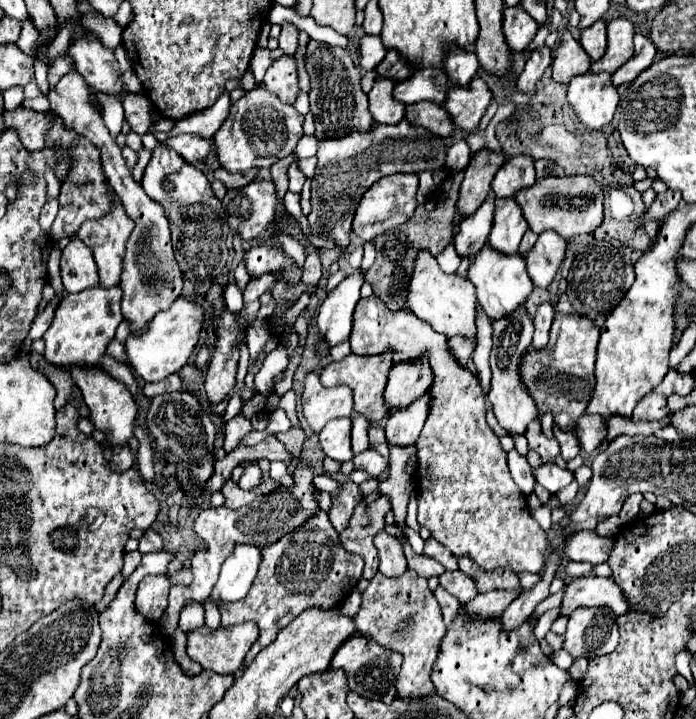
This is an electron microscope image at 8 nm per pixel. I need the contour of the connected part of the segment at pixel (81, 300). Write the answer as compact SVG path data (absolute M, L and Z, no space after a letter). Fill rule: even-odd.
M95 286L81 290L77 294L65 294L49 330L43 336L45 358L53 364L63 364L63 366L97 364L99 358L105 354L105 348L113 340L117 326L123 320L121 300L123 300L121 286L111 286L111 288Z

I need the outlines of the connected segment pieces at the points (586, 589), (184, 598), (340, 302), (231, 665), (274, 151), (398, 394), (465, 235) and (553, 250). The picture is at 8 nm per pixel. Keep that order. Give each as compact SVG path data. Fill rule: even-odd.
M599 576L575 578L565 586L565 598L561 602L561 614L569 616L579 606L609 608L617 616L633 610L633 604L627 600L627 596L615 584L615 580L613 578L599 578Z
M301 462L297 466L297 472L293 474L295 478L295 486L291 490L287 488L279 488L275 492L271 492L269 496L257 500L257 504L251 504L247 508L239 508L239 510L227 510L227 508L205 508L205 512L201 512L195 520L195 532L205 540L207 550L205 552L195 552L193 560L191 560L191 570L193 570L193 584L189 588L171 588L169 594L169 606L163 612L161 620L159 620L159 628L163 630L163 636L171 636L177 628L177 620L181 610L191 604L191 602L203 602L209 592L213 590L213 584L217 582L217 572L221 568L221 564L225 562L225 556L229 556L229 552L233 552L233 548L237 544L261 544L261 546L269 546L273 542L277 542L283 534L291 532L293 528L301 526L309 516L313 516L313 512L317 512L317 502L313 496L313 470L305 468Z
M357 270L349 274L335 290L327 294L317 310L319 338L327 340L331 346L345 342L351 332L353 310L359 302L359 290L365 282L365 272Z
M253 622L237 624L233 628L217 628L215 632L203 626L187 634L187 654L191 660L199 662L205 670L213 670L217 674L235 674L243 666L245 654L257 642L257 638L259 638L259 628Z
M255 88L251 92L245 92L245 96L231 106L229 118L215 134L215 144L219 148L219 164L229 172L247 172L255 166L269 168L277 160L289 156L301 136L303 116L293 106L277 100L277 96L273 96L265 88ZM243 118L247 130L243 130Z
M421 354L411 360L395 362L393 368L389 370L385 402L393 412L393 408L405 406L413 402L417 396L421 396L421 392L427 392L431 382L433 382L433 370L429 366L427 354Z
M489 196L473 214L461 220L461 230L455 236L455 248L459 256L473 258L477 248L483 248L493 224L493 210L495 210L495 196Z
M547 230L547 232L539 234L537 244L525 256L527 274L535 286L547 288L553 282L553 278L565 258L565 252L567 252L567 240L557 236L557 232Z

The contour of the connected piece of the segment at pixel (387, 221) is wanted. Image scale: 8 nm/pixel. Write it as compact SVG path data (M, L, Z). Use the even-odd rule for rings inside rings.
M393 174L393 176L385 176L381 178L377 184L373 184L373 188L369 188L361 202L357 204L355 216L353 216L353 232L361 238L361 240L373 240L375 236L405 224L415 208L417 208L417 200L415 200L415 192L417 192L417 174Z

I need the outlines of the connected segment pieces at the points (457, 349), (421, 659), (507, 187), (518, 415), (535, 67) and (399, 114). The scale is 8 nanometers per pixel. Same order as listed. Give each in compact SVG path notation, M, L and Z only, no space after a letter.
M459 336L449 338L447 352L453 356L453 360L455 360L461 368L465 368L465 366L467 366L467 360L471 358L473 350L475 350L475 346L473 346L473 344L469 344L469 340L461 340Z
M407 570L405 574L395 578L377 572L365 588L363 604L353 620L357 624L359 634L379 642L389 650L403 654L405 660L401 676L397 680L399 698L435 694L431 682L431 668L437 660L441 636L445 636L445 624L439 604L427 586L427 578L419 576L415 570Z
M513 156L509 158L499 172L495 174L491 188L497 198L509 198L521 188L533 184L535 180L535 168L533 168L533 158L531 156Z
M521 304L515 312L503 316L499 320L493 320L493 350L489 356L493 380L491 380L491 392L489 392L487 400L493 408L499 424L509 432L509 436L525 434L527 424L539 416L535 401L521 380L521 360L523 360L527 348L531 346L531 340L533 340L533 320L529 318L525 304Z
M543 45L529 54L521 76L517 78L517 90L523 94L533 94L535 84L541 80L543 70L552 63L551 49Z
M381 76L369 92L369 110L379 124L399 124L405 116L405 104L393 98L393 88L395 80Z

